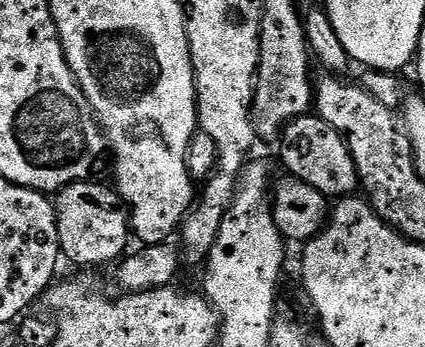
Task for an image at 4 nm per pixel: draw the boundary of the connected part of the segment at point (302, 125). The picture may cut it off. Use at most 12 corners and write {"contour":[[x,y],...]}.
{"contour":[[315,114],[279,136],[289,176],[325,197],[358,180],[343,135]]}

